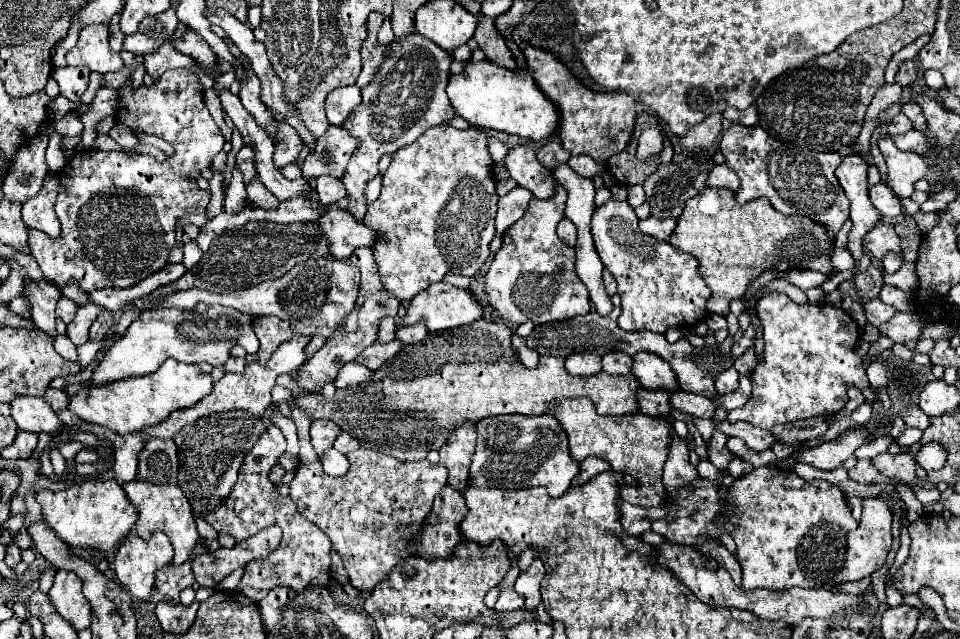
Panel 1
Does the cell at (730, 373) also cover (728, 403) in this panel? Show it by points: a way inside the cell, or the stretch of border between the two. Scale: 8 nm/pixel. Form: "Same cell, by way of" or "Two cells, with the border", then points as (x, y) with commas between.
Two cells, with the border (717, 394), (723, 395), (730, 394), (731, 392), (736, 392), (738, 389), (740, 373)

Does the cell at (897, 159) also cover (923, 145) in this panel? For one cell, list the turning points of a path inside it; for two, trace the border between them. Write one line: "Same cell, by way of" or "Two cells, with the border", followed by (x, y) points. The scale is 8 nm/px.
Two cells, with the border (889, 137), (894, 142), (896, 147), (900, 150), (903, 150), (904, 152), (913, 151), (917, 154), (923, 155)

